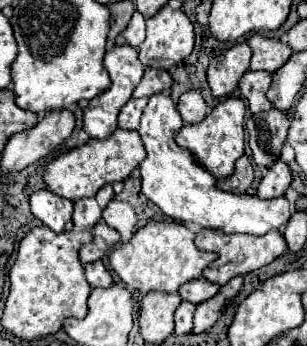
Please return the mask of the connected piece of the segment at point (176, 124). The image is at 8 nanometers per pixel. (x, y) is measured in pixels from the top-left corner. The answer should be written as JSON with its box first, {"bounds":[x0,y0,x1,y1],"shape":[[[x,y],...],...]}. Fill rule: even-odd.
{"bounds":[139,94,291,234],"shape":[[[153,94],[143,110],[139,136],[145,144],[147,158],[141,162],[141,190],[155,202],[165,216],[179,222],[195,222],[203,228],[219,228],[225,234],[265,234],[273,228],[283,230],[291,218],[289,202],[279,196],[271,200],[261,200],[259,196],[231,194],[215,186],[215,178],[195,160],[191,152],[175,144],[175,134],[181,130],[183,120],[173,104],[171,96]]]}

